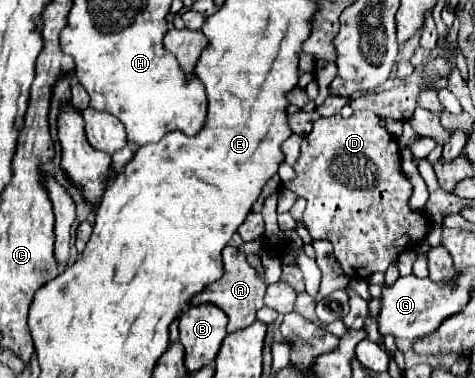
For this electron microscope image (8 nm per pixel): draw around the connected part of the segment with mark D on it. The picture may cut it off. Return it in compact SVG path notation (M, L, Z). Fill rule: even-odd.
M355 111L351 117L325 117L313 125L313 131L303 137L301 155L297 159L295 179L283 183L307 201L303 223L313 239L327 239L333 243L333 253L347 277L367 279L375 271L387 271L389 263L403 251L415 249L427 235L429 223L423 211L413 211L407 205L411 183L401 177L399 149L393 137L379 127L379 117L373 111Z

